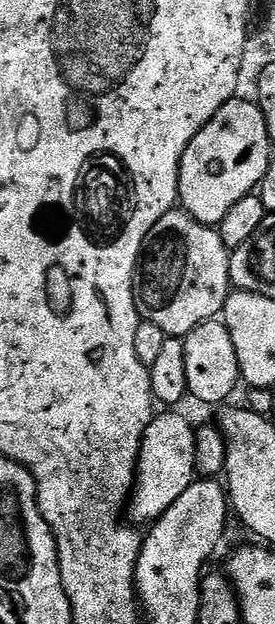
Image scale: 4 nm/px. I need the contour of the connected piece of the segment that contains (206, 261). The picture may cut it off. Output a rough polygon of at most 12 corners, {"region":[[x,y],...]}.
{"region":[[164,214],[136,273],[139,317],[185,338],[232,291],[217,227]]}

